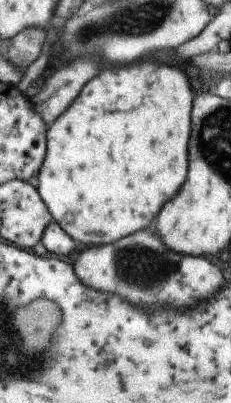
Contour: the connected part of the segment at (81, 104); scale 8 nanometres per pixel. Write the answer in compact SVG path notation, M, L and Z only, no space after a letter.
M137 62L121 68L103 68L89 80L45 132L45 156L37 171L39 198L73 242L109 244L135 234L155 218L159 208L173 198L187 172L187 138L191 90L187 75L178 66Z

